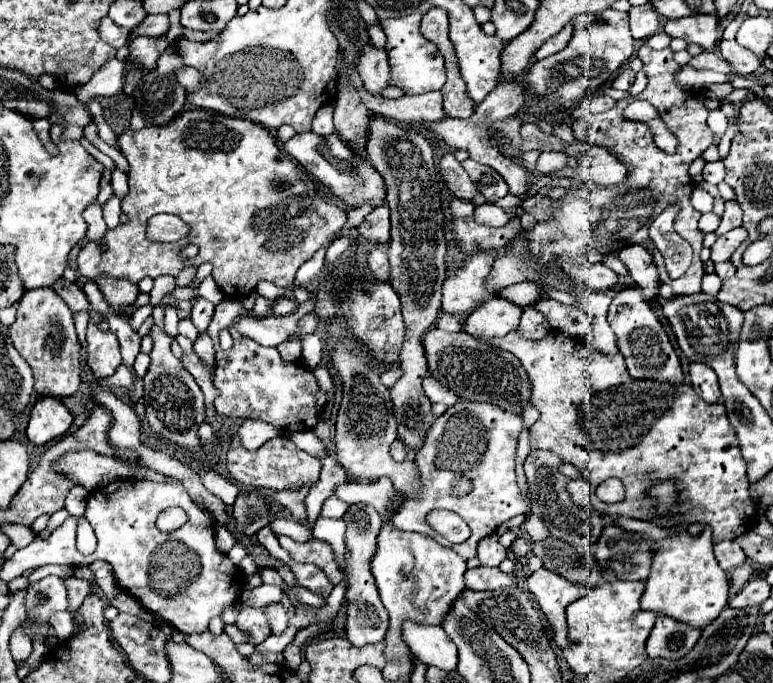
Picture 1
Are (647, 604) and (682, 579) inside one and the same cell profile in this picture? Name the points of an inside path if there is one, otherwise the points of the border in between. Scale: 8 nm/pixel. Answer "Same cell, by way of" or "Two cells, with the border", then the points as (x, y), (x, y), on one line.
Same cell, by way of (662, 582)

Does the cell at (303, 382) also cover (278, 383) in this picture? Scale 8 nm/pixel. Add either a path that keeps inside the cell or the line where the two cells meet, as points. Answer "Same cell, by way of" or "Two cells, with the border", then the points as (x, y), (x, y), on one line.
Same cell, by way of (291, 383)

